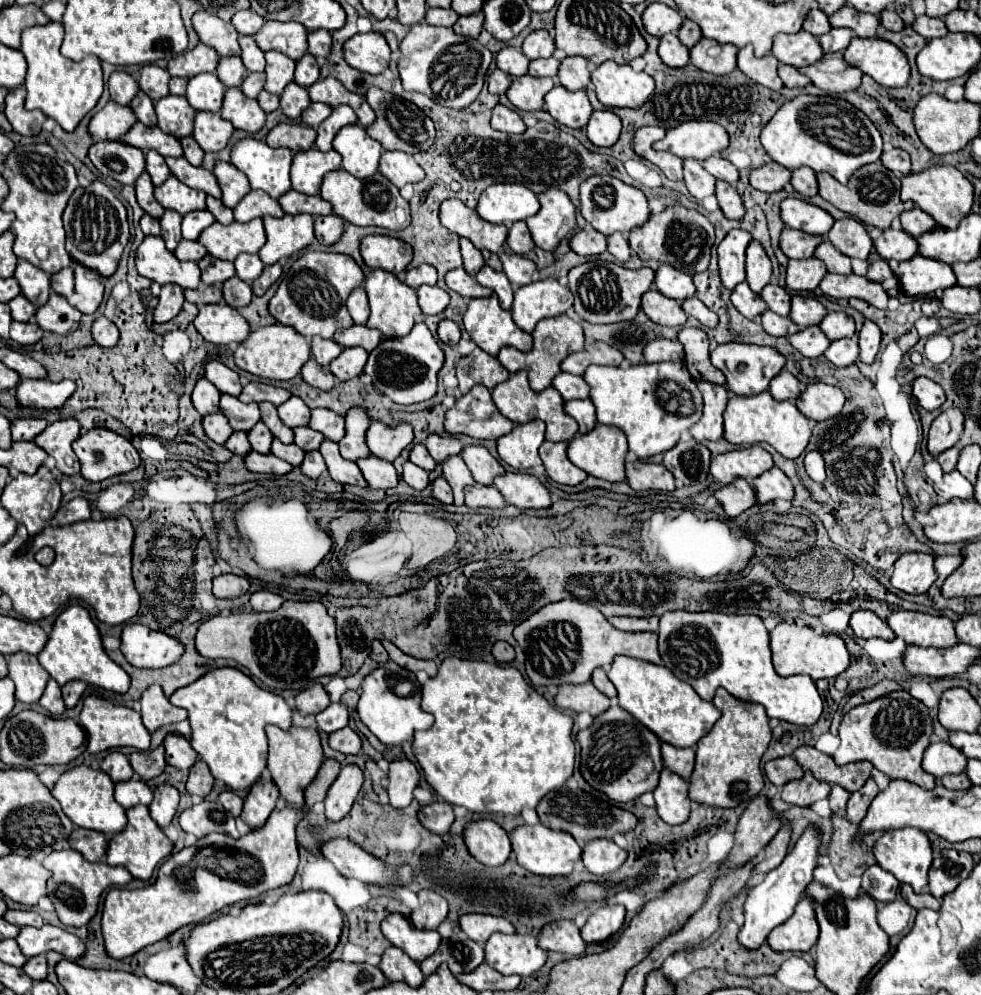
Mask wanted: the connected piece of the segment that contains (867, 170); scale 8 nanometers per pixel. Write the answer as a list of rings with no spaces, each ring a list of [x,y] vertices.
[[[873,163],[873,165],[865,165],[861,169],[857,169],[847,185],[841,185],[837,179],[833,179],[833,175],[829,173],[817,173],[817,181],[819,181],[819,195],[823,199],[827,199],[829,203],[833,203],[837,209],[853,215],[855,219],[859,219],[865,225],[873,225],[879,229],[889,229],[891,221],[901,215],[903,211],[909,211],[915,207],[913,201],[901,201],[899,199],[899,189],[901,189],[901,181],[897,177],[891,175],[891,171],[887,171],[883,165]]]

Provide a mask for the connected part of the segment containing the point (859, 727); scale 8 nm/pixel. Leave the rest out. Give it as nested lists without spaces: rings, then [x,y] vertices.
[[[893,691],[869,703],[857,705],[843,715],[839,725],[841,745],[835,751],[833,759],[837,765],[867,759],[891,779],[905,779],[921,785],[923,789],[933,789],[935,777],[921,767],[921,759],[931,743],[931,735],[933,723],[929,717],[929,709],[907,691]]]

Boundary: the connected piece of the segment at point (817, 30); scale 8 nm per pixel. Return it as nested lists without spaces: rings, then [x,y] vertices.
[[[813,7],[813,9],[809,11],[805,23],[803,23],[803,29],[819,37],[819,35],[823,35],[823,33],[827,33],[827,31],[831,29],[829,17],[827,17],[819,7]]]

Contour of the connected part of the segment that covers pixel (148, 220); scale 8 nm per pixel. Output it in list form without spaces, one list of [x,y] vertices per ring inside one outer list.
[[[149,215],[141,217],[141,229],[143,229],[145,235],[159,235],[161,233],[159,221],[155,217],[149,217]]]

